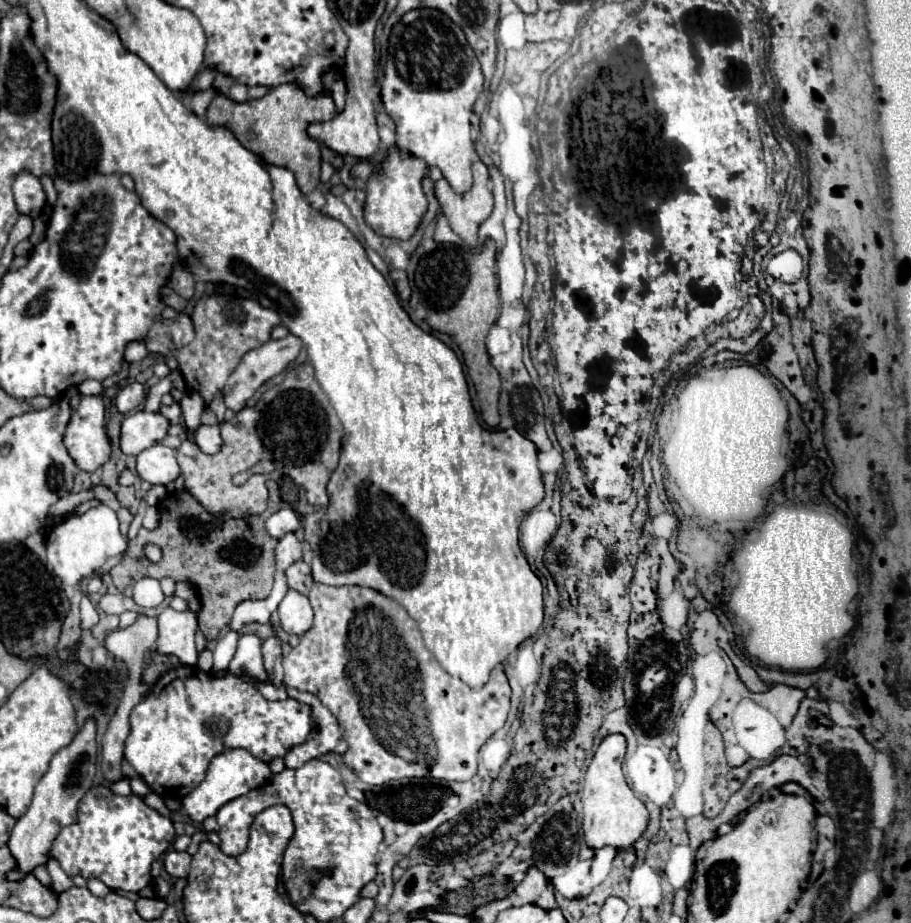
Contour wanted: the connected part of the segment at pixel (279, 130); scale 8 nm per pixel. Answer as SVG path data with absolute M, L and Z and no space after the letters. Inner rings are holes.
M282 83L278 87L274 87L268 95L260 97L260 99L252 99L252 101L244 101L238 103L234 99L230 99L228 95L216 95L214 101L208 107L206 113L206 121L208 125L224 125L228 127L244 147L248 147L250 151L254 151L256 155L260 155L266 163L270 165L278 165L278 167L286 167L296 175L296 183L300 187L300 191L304 195L312 193L316 189L316 185L320 183L320 143L312 137L308 137L306 127L314 121L328 121L336 115L336 105L332 101L332 97L328 93L320 93L320 95L306 95L306 91L298 85L298 83Z

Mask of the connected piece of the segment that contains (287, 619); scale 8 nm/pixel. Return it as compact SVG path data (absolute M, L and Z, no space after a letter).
M292 589L286 593L282 603L278 605L278 615L280 615L282 629L298 637L308 633L314 623L314 611L310 607L308 597Z

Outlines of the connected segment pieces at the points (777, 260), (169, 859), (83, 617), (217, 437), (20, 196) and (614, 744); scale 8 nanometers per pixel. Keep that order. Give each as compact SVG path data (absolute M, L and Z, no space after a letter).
M786 249L778 255L774 255L766 267L766 271L784 283L796 283L802 275L802 255L796 249Z
M166 853L164 857L164 867L168 875L172 877L186 877L190 869L190 855L188 853Z
M84 595L84 597L82 597L82 601L80 601L80 629L82 629L82 631L92 629L96 623L98 623L96 607L94 607L94 605L92 605L92 601Z
M202 425L196 431L196 445L204 453L218 453L222 447L222 435L220 435L220 425Z
M22 171L16 177L12 191L14 191L16 207L22 215L36 217L40 213L40 209L44 207L44 203L46 203L44 189L42 189L38 177L34 177L30 171Z
M622 733L606 735L598 745L594 759L586 771L584 791L582 791L582 803L584 803L582 829L584 829L584 839L588 847L594 847L594 849L600 849L606 845L612 845L616 849L632 847L648 825L646 805L634 795L634 791L628 787L624 779L624 773L622 773L624 755L626 755L626 737Z

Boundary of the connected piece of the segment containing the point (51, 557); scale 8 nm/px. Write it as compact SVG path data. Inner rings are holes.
M98 505L82 515L68 515L62 523L56 523L46 533L48 565L60 579L60 585L78 588L84 577L98 571L108 557L120 555L128 547L128 539L120 535L118 517L108 505Z

